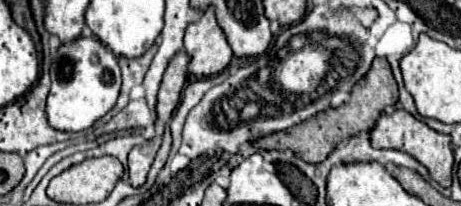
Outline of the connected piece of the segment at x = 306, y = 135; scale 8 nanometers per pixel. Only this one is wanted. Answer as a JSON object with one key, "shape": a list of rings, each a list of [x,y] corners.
{"shape":[[[377,57],[367,75],[353,85],[347,103],[343,103],[341,107],[329,107],[327,111],[321,111],[315,117],[291,127],[287,133],[283,133],[283,149],[299,153],[309,163],[319,163],[335,149],[337,143],[343,143],[345,139],[357,135],[359,131],[371,131],[383,109],[395,103],[395,89],[385,89],[385,83],[395,83],[395,79],[387,59]]]}

